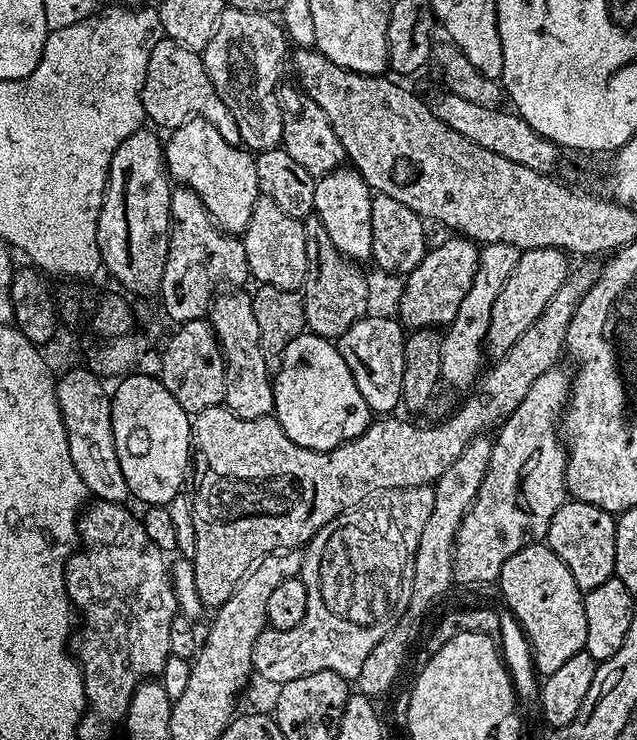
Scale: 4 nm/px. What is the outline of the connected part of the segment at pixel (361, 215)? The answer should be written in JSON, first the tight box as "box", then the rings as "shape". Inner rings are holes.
{"box":[314,166,373,262],"shape":[[[351,166],[335,168],[333,172],[317,179],[314,186],[314,214],[326,226],[330,242],[338,246],[342,255],[349,260],[366,262],[372,260],[372,227],[370,226],[370,206],[373,191],[360,173]]]}

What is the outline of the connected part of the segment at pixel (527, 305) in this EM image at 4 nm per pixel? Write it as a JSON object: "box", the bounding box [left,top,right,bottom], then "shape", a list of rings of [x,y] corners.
{"box":[486,248,570,357],"shape":[[[526,248],[521,251],[518,266],[514,266],[514,274],[510,274],[506,286],[502,286],[502,294],[498,294],[498,299],[494,302],[486,341],[489,357],[503,356],[546,309],[547,303],[554,298],[554,294],[558,293],[559,287],[569,276],[570,263],[567,259],[569,257],[558,248]]]}

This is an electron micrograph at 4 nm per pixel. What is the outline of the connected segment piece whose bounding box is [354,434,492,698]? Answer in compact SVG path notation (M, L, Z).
M481 434L473 438L458 454L458 459L436 480L434 485L434 510L430 510L430 518L426 518L426 526L422 530L422 538L418 538L418 550L412 555L412 593L408 609L404 617L392 626L392 629L370 650L366 662L362 662L362 670L356 675L355 687L359 695L377 698L383 692L388 692L396 684L400 671L404 668L404 659L408 656L408 647L416 636L416 627L424 616L424 611L431 606L448 587L453 587L452 551L456 541L456 531L464 515L476 500L478 488L482 486L482 478L490 466L492 440Z

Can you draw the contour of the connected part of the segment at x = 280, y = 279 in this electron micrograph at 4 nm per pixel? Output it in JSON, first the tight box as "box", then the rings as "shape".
{"box":[242,196,308,292],"shape":[[[260,196],[254,202],[254,214],[250,214],[250,226],[242,234],[246,246],[248,275],[257,285],[278,286],[278,290],[295,292],[303,289],[308,273],[306,258],[306,234],[301,221],[290,218],[270,198]]]}

